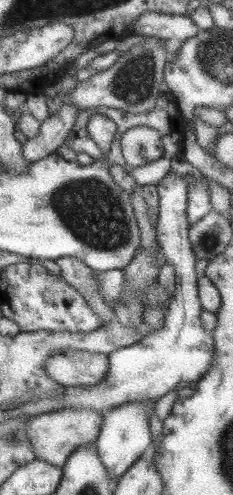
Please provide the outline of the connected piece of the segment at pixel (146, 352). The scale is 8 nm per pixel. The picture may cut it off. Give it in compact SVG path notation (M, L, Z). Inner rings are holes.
M170 170L164 178L161 180L161 184L157 187L157 192L159 193L159 220L157 221L156 226L156 238L157 242L162 249L162 253L164 253L164 257L166 257L166 263L172 264L174 267L174 276L176 277L176 286L175 292L171 295L170 300L168 300L168 310L165 312L166 320L164 325L160 327L160 329L156 329L156 331L152 331L152 333L148 333L144 338L141 338L136 342L136 344L132 344L132 346L126 346L114 352L108 354L108 374L104 376L105 380L100 385L95 386L80 386L79 388L73 388L72 386L65 388L65 394L59 395L58 397L52 397L51 399L56 399L58 403L63 404L63 407L58 408L58 411L62 409L72 409L72 410L95 410L95 412L104 412L108 410L112 410L115 407L120 407L122 404L141 402L141 401L158 401L162 396L168 394L172 390L175 390L180 384L180 382L191 383L198 382L202 379L202 376L212 368L212 364L214 364L214 358L216 358L216 343L214 343L214 335L213 331L206 331L204 327L202 327L202 321L200 318L200 314L202 312L202 307L200 304L200 297L198 297L198 286L197 286L197 278L196 270L194 270L194 266L197 263L196 255L194 255L194 251L192 251L192 243L190 243L190 239L188 239L188 230L189 230L189 222L187 216L187 182L182 180L182 176L178 176L178 174L174 174L174 170Z

